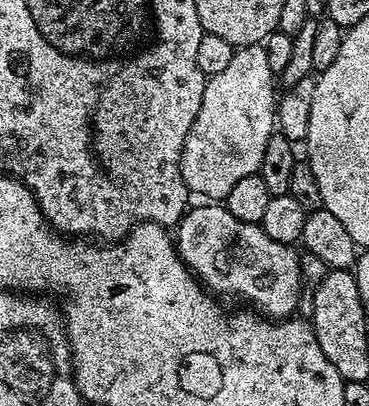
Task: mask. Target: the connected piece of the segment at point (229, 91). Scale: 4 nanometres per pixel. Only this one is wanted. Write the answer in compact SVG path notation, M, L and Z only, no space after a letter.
M264 45L237 47L234 57L222 73L207 76L202 105L184 146L180 172L189 192L205 195L205 200L220 201L234 189L242 177L260 170L262 153L272 139L278 102L277 80L270 69Z

